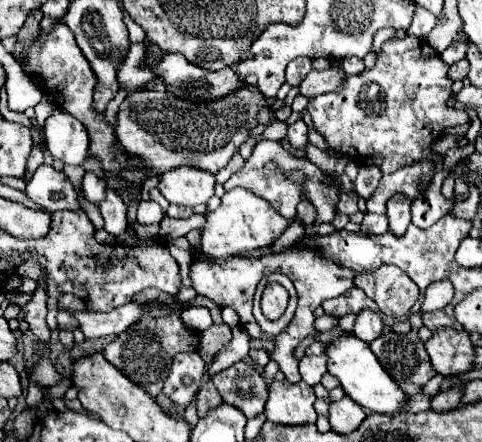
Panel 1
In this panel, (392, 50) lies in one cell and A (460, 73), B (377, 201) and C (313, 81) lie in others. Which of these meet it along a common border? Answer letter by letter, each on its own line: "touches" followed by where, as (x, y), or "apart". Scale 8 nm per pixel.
A: touches (448, 75)
B: touches (413, 164)
C: touches (329, 91)

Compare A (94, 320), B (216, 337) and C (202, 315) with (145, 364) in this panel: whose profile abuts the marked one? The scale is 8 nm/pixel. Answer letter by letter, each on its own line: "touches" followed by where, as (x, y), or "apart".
A: touches (130, 326)
B: touches (199, 341)
C: touches (186, 324)

